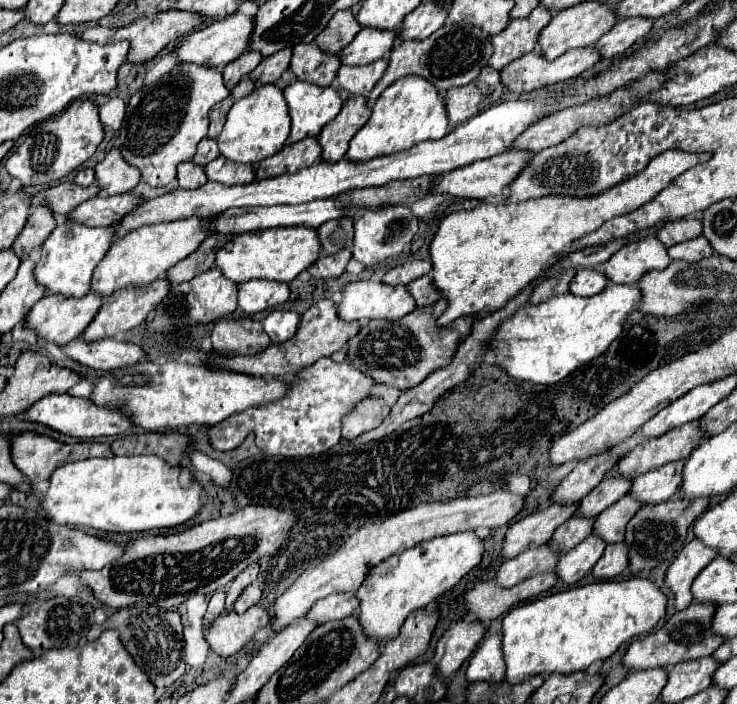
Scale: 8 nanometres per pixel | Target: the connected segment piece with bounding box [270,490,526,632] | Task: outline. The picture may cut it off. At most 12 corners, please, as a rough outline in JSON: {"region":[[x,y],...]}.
{"region":[[508,490],[418,504],[356,530],[274,602],[270,630],[420,540],[498,528],[526,496]]}

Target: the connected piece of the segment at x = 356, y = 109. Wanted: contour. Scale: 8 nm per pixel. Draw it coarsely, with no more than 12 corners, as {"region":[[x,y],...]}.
{"region":[[350,96],[322,128],[322,158],[342,158],[368,122],[364,96]]}

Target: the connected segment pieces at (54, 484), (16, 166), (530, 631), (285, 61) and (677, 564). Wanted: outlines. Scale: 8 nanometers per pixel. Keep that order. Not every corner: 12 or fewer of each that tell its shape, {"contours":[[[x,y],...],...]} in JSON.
{"contours":[[[156,456],[60,466],[56,524],[148,532],[192,520],[206,492]],[[92,100],[26,130],[6,160],[24,186],[50,184],[104,140]],[[648,578],[512,608],[506,680],[572,674],[648,634],[668,596]],[[292,48],[264,58],[250,78],[256,84],[274,84],[290,66]],[[698,538],[666,572],[676,610],[692,604],[690,586],[718,552]]]}

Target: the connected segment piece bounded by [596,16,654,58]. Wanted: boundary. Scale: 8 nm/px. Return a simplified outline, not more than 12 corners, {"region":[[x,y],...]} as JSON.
{"region":[[640,16],[620,20],[596,42],[602,58],[624,54],[650,32]]}

